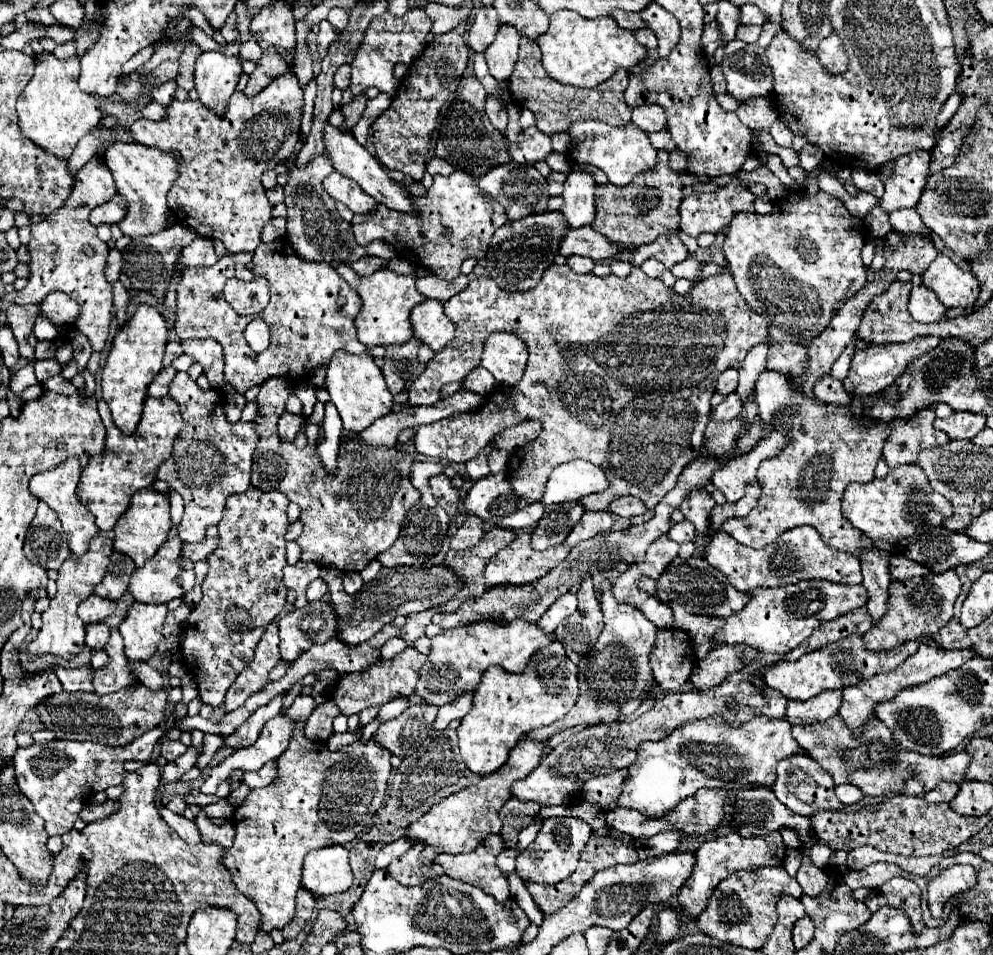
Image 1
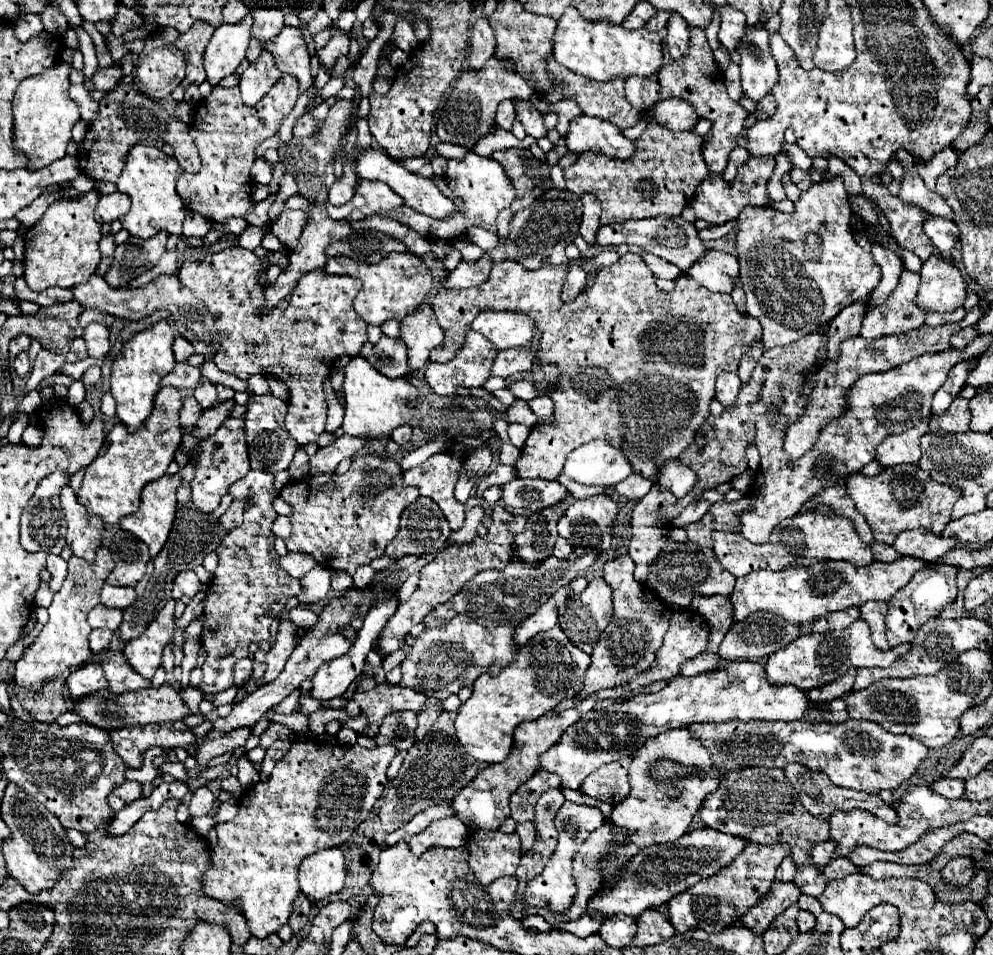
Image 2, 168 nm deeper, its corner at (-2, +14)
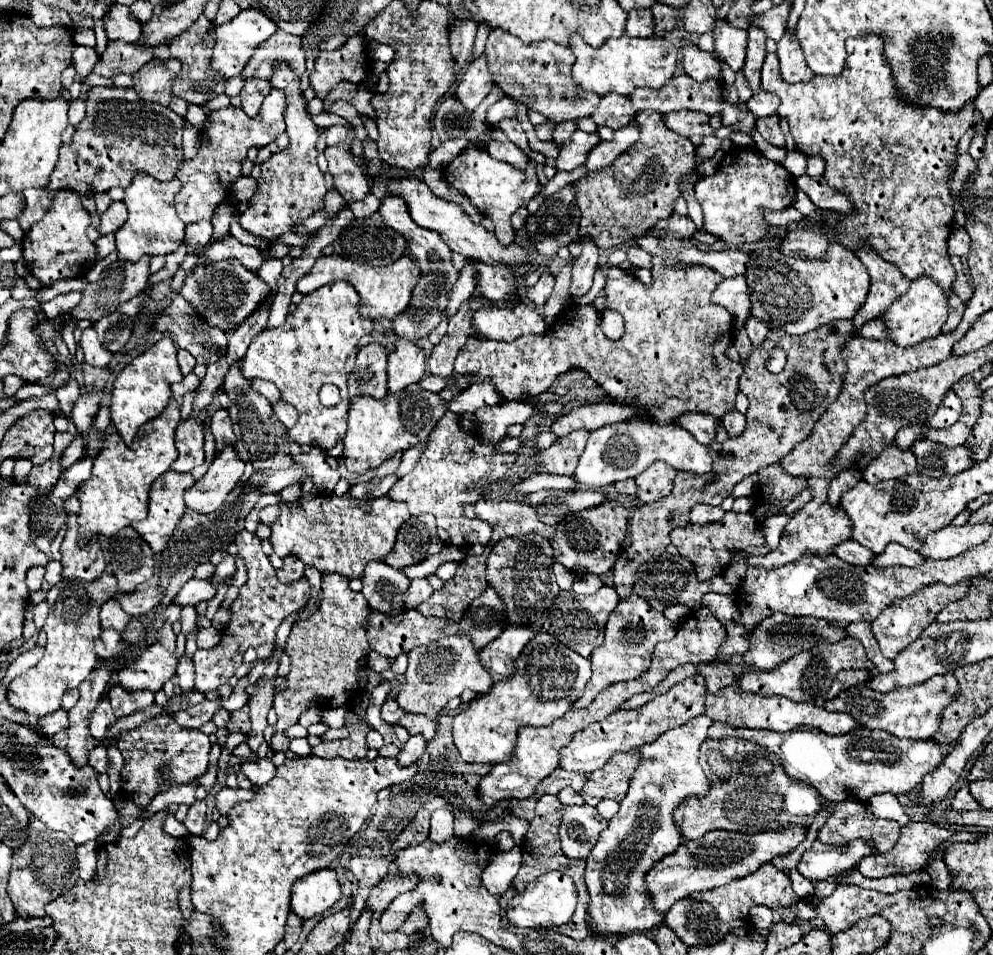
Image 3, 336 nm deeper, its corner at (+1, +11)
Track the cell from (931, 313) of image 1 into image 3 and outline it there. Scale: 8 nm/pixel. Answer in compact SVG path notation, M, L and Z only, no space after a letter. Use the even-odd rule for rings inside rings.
M951 290L949 292L949 316L947 316L947 322L943 324L943 332L953 332L957 328L957 324L961 322L963 310L965 310L965 302Z

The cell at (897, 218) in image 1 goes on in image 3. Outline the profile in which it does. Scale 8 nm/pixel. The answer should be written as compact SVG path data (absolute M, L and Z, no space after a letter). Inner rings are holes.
M953 228L951 236L947 238L947 250L949 250L949 254L967 256L969 248L971 248L971 240L969 240L969 234L965 232L965 228Z

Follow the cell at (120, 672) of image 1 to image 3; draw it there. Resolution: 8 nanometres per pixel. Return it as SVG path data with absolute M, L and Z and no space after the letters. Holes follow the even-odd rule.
M115 686L109 694L111 708L117 718L131 716L139 710L145 710L149 704L153 704L153 694L143 690L143 692L125 692L121 686Z

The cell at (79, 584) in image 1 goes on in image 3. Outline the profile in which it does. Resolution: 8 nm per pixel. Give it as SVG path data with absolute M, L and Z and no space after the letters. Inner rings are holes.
M103 574L99 580L85 584L63 584L59 582L51 592L47 594L49 602L49 616L43 626L47 632L47 646L41 662L27 670L27 674L15 678L9 684L7 700L15 710L23 710L27 714L25 726L31 728L41 736L43 742L47 742L47 734L41 730L39 720L47 714L53 714L61 710L61 698L67 690L77 688L95 668L97 654L93 650L93 642L101 636L101 624L99 624L99 610L101 604L105 604L109 598L117 594L117 580L111 574Z

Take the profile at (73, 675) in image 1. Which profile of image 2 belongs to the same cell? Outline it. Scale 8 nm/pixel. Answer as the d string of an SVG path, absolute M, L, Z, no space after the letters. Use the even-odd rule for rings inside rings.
M88 663L76 671L72 671L66 679L68 689L70 689L70 697L72 699L80 699L84 695L90 695L102 687L108 687L108 681L104 677L104 671L100 665L96 663Z

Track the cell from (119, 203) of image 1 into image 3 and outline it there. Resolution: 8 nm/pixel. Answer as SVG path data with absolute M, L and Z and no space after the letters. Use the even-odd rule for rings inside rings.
M113 202L109 206L109 210L101 216L101 226L99 226L99 234L115 234L117 228L121 228L121 224L125 224L127 220L127 208L123 202Z

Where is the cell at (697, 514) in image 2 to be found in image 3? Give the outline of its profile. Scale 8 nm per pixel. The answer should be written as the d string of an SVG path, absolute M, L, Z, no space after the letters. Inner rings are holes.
M697 504L691 510L691 522L693 524L707 524L707 522L717 522L723 518L723 510L719 506L707 506L707 504Z

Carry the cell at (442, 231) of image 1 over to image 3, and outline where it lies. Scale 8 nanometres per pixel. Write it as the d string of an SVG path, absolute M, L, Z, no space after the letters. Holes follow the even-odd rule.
M469 146L467 150L463 150L455 160L451 160L447 164L443 178L447 180L449 186L453 186L461 194L465 194L483 216L487 216L495 222L495 234L501 244L513 242L513 228L511 228L513 212L521 206L527 206L529 200L535 198L541 190L533 160L529 160L525 170L511 168L509 164L493 160L483 146Z

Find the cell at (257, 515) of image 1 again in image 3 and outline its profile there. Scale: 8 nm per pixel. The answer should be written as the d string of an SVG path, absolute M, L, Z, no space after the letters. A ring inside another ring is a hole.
M243 530L237 534L237 548L239 548L239 556L245 560L247 572L249 572L249 580L247 584L241 588L237 600L231 604L233 610L233 618L229 622L229 626L221 632L221 642L219 646L211 648L211 650L197 650L193 660L195 660L195 686L201 692L209 692L209 690L217 690L221 684L227 684L233 676L235 670L243 664L243 654L247 652L247 648L255 648L259 654L259 662L267 660L273 652L275 646L275 632L279 628L279 624L289 616L299 612L311 596L311 588L307 578L297 580L295 584L281 584L275 576L273 566L269 564L269 558L263 554L261 550L261 540Z

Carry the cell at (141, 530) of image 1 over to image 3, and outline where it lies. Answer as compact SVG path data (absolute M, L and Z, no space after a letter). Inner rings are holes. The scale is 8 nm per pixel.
M173 470L165 472L151 488L149 494L149 514L145 520L133 522L131 526L145 536L153 552L161 552L165 548L165 542L173 536L177 524L181 522L181 516L185 514L185 502L183 494L187 488L195 484L191 472L177 474Z

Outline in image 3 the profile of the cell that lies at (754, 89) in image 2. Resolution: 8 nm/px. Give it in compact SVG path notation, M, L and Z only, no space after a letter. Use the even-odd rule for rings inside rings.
M759 92L755 94L749 102L747 102L747 110L755 116L755 118L769 118L769 116L777 116L777 108L779 108L779 100L775 94L769 92Z

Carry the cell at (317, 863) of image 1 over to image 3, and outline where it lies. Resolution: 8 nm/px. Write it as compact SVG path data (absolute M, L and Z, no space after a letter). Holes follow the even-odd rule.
M321 870L297 880L291 890L291 912L301 920L309 920L327 912L341 896L337 874L333 870Z

